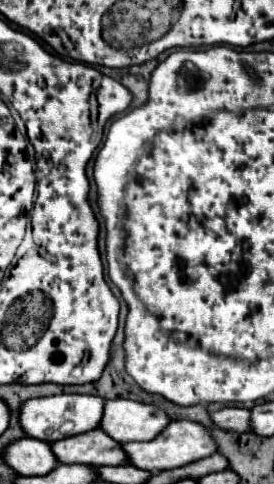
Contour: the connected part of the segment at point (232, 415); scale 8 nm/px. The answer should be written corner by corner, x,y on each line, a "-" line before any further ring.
223,408
211,414
211,420
217,428
225,432
245,432
249,430
249,410
245,408

